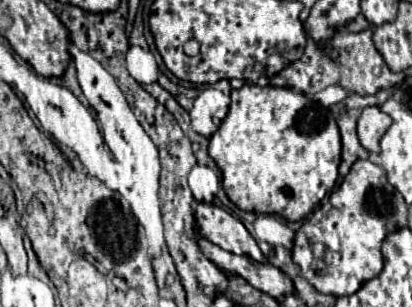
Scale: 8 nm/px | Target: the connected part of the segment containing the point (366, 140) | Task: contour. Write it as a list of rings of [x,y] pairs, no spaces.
[[[368,106],[358,118],[358,138],[368,152],[380,154],[380,138],[386,134],[392,118],[382,114],[378,106]]]

